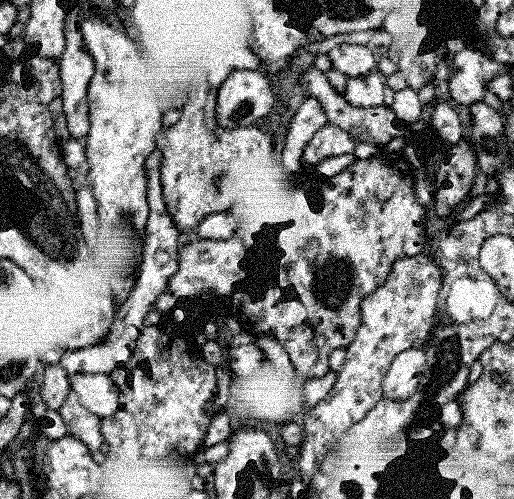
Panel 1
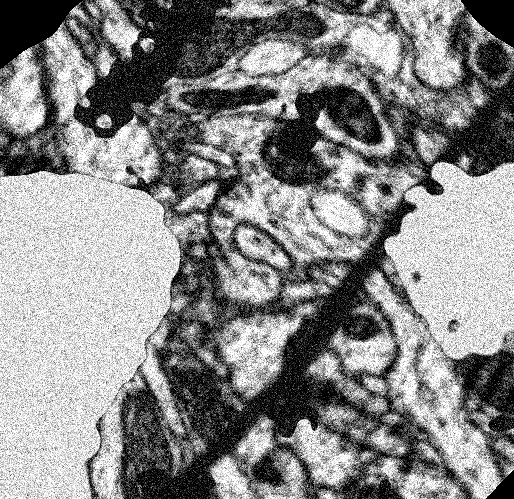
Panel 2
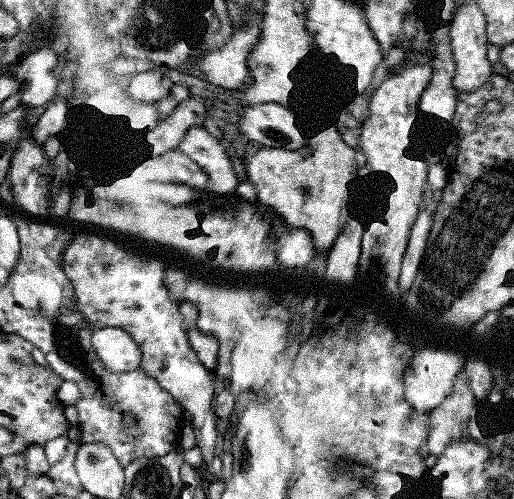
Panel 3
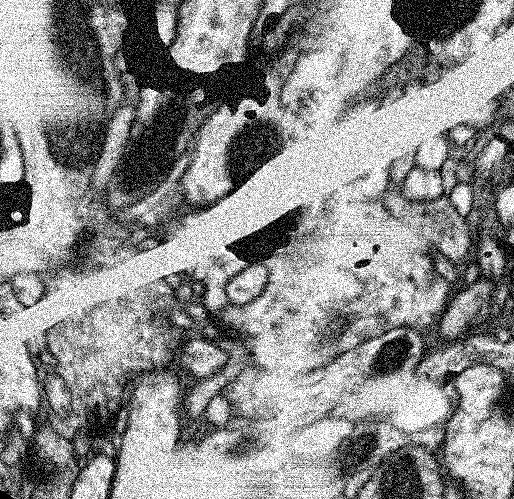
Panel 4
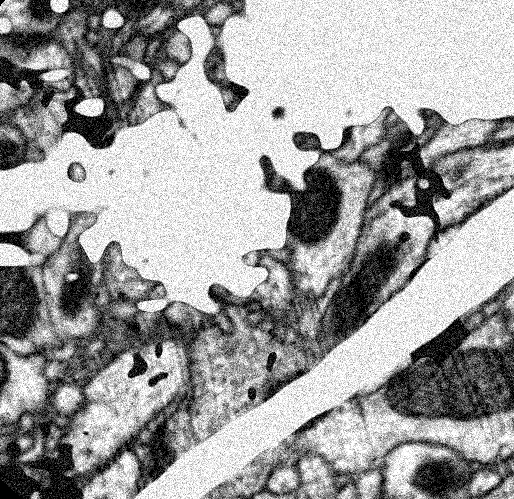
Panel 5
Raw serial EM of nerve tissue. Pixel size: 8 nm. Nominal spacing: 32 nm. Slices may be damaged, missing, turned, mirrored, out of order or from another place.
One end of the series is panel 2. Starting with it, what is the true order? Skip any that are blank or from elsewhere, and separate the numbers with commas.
2, 5, 4, 1, 3

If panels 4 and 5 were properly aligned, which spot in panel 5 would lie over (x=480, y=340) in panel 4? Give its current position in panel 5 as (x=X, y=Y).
(x=96, y=61)

